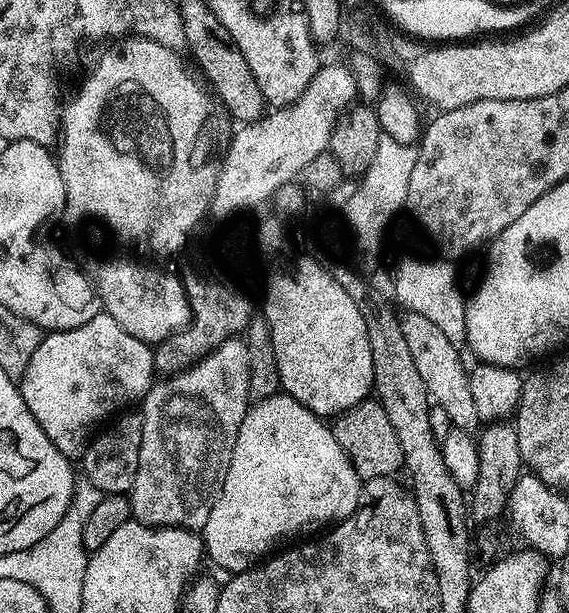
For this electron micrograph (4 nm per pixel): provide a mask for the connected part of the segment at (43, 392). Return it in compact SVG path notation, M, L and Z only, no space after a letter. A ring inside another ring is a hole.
M101 313L78 329L47 332L38 349L34 349L34 357L30 357L30 365L26 365L26 373L19 379L18 386L30 413L34 413L34 421L42 425L42 433L46 433L50 441L54 441L54 445L69 461L76 461L83 456L90 436L105 420L131 408L128 407L131 403L139 404L147 395L156 371L153 354L153 348L149 344L126 333L126 329L122 329L122 325L118 325L118 321L114 321L110 313Z

